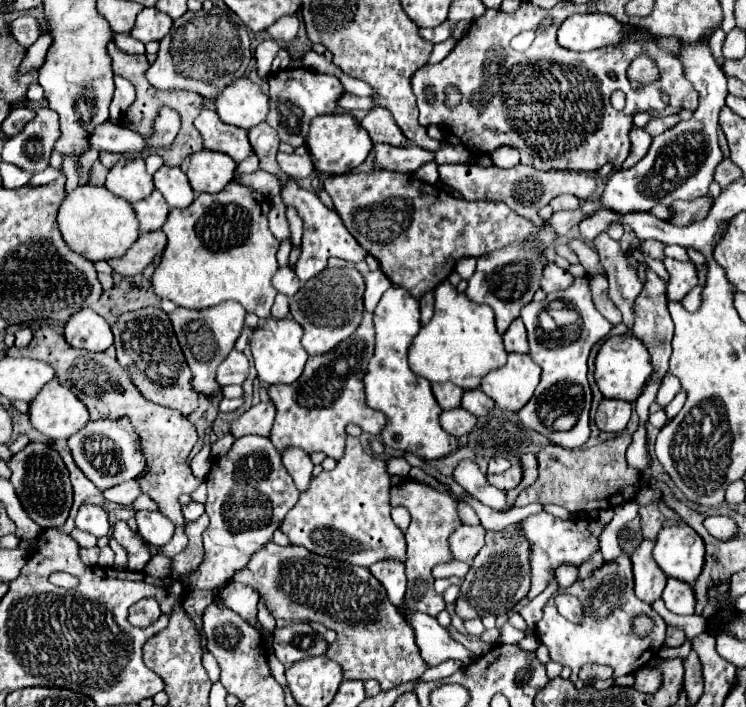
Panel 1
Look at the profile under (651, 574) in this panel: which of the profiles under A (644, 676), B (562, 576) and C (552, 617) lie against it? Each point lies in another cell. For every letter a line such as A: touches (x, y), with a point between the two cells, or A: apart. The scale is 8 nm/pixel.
A: apart
B: apart
C: touches (633, 584)

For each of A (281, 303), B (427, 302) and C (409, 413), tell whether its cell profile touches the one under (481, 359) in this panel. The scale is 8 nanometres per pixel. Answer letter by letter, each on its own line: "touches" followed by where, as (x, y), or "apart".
A: apart
B: touches (433, 310)
C: touches (408, 360)

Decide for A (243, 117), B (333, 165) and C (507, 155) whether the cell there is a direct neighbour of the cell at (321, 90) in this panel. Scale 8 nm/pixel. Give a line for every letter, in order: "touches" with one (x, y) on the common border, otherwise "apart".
A: touches (268, 107)
B: touches (313, 119)
C: apart

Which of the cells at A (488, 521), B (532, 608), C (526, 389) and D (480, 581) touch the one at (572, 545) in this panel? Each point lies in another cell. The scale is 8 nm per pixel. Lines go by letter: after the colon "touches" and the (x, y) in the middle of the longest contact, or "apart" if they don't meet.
A: touches (527, 517)
B: touches (543, 590)
C: apart
D: touches (528, 557)

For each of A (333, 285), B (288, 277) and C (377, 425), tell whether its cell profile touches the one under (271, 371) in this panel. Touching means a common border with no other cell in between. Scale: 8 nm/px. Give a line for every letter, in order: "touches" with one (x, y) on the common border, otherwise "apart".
A: touches (302, 334)
B: apart
C: touches (296, 379)

